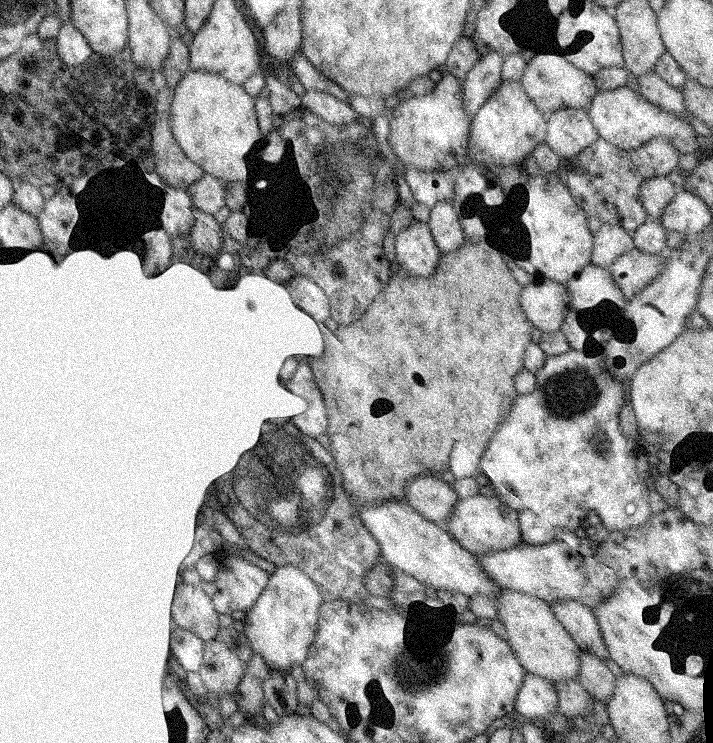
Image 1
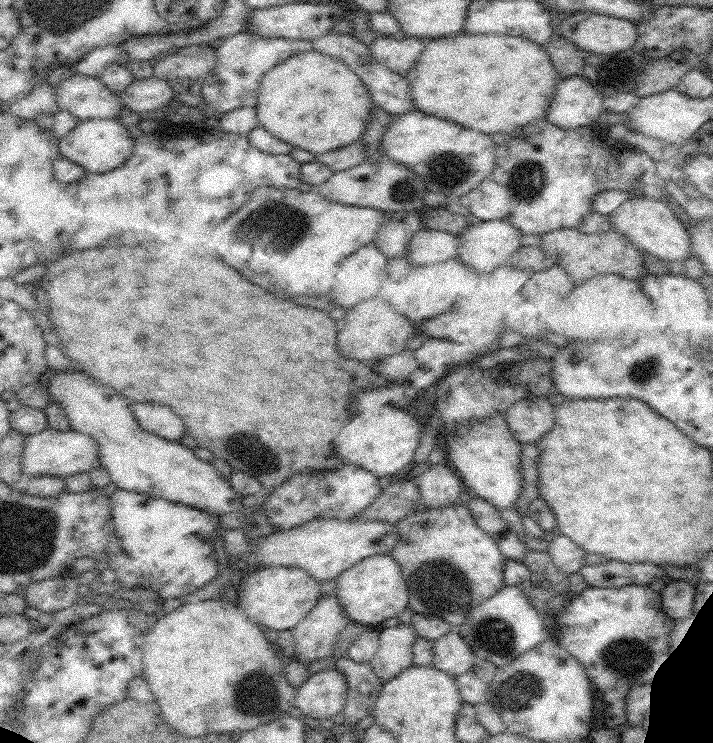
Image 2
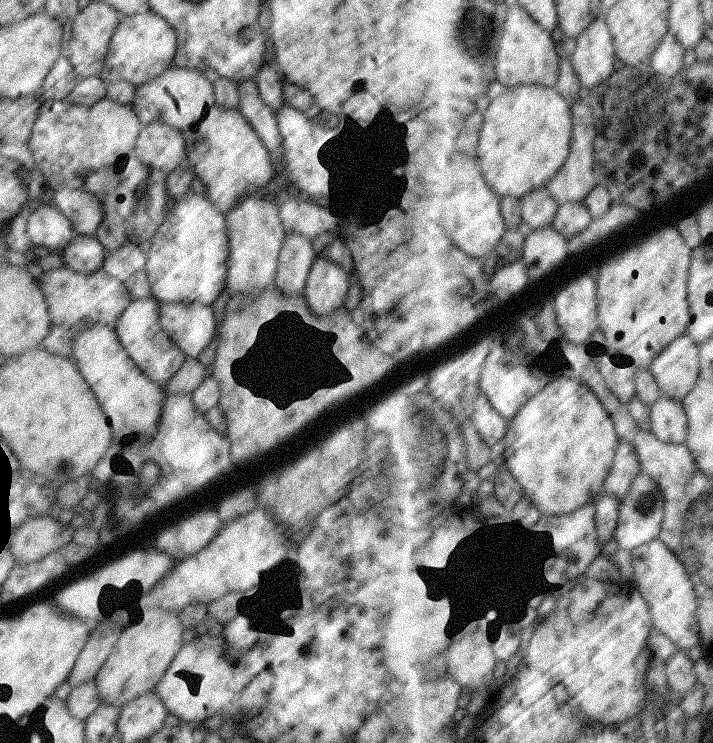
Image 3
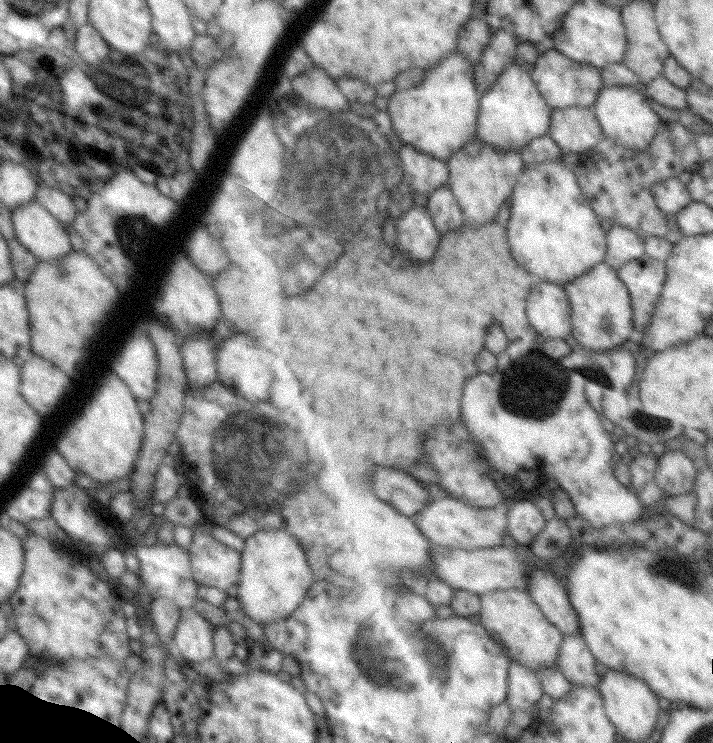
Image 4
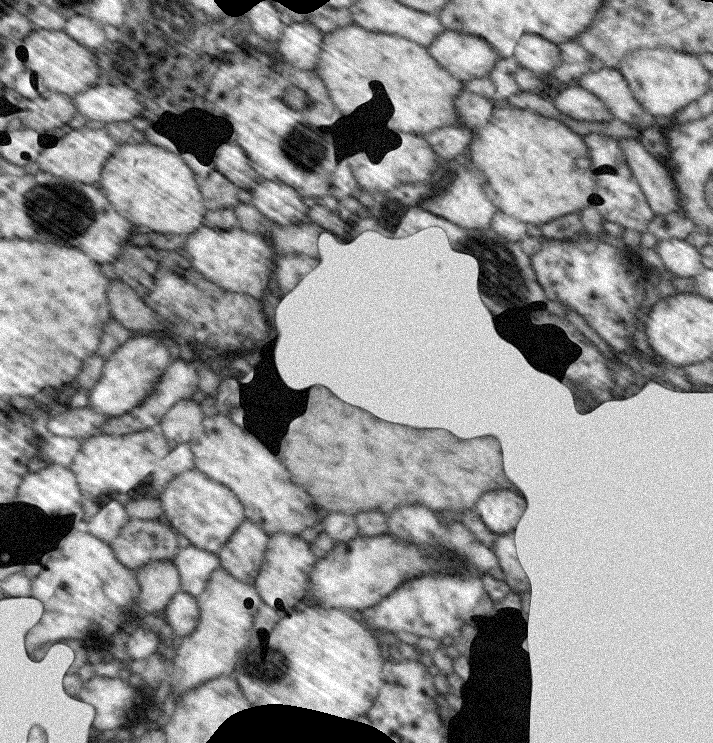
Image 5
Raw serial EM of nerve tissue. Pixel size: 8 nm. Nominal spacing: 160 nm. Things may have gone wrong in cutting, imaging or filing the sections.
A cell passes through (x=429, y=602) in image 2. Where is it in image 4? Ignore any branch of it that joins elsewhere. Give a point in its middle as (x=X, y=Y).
(x=513, y=112)

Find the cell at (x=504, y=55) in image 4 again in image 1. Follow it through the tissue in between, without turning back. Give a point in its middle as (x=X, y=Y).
(x=484, y=79)

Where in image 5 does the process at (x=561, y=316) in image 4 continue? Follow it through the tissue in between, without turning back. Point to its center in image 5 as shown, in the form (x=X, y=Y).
(x=243, y=556)

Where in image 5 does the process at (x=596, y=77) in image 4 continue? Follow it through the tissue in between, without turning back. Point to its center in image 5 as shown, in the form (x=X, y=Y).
(x=51, y=500)

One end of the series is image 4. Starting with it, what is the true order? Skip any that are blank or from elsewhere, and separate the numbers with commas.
4, 1, 3, 5, 2

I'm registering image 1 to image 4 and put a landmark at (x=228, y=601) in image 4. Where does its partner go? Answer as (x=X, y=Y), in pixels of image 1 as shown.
(x=257, y=623)

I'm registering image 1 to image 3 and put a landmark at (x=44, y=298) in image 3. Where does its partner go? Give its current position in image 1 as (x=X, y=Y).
(x=691, y=278)

